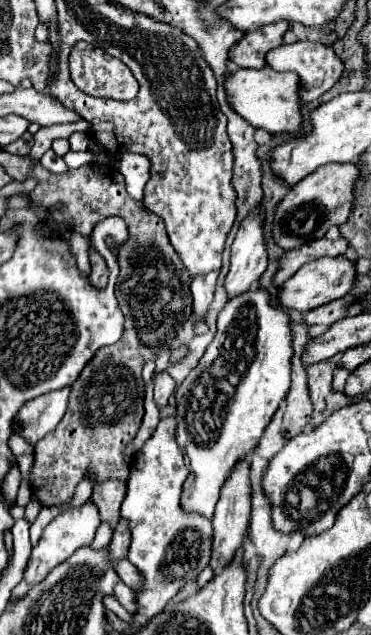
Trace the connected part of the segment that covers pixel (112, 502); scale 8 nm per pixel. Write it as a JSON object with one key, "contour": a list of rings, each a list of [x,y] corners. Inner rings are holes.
{"contour":[[[104,480],[94,486],[92,502],[96,502],[100,510],[100,518],[108,522],[112,528],[118,526],[120,520],[120,504],[126,496],[126,482],[122,480]]]}

